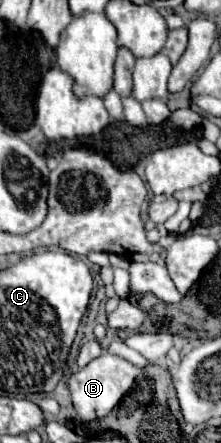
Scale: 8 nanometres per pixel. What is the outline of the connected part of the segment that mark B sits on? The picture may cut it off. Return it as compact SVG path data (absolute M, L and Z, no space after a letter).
M103 352L99 358L91 360L85 368L71 374L71 378L69 378L71 400L73 400L73 406L75 406L77 414L81 416L81 420L91 422L91 420L99 420L99 418L107 416L115 408L115 404L123 398L123 394L127 390L131 390L139 372L141 370L137 366L129 364L127 360Z

